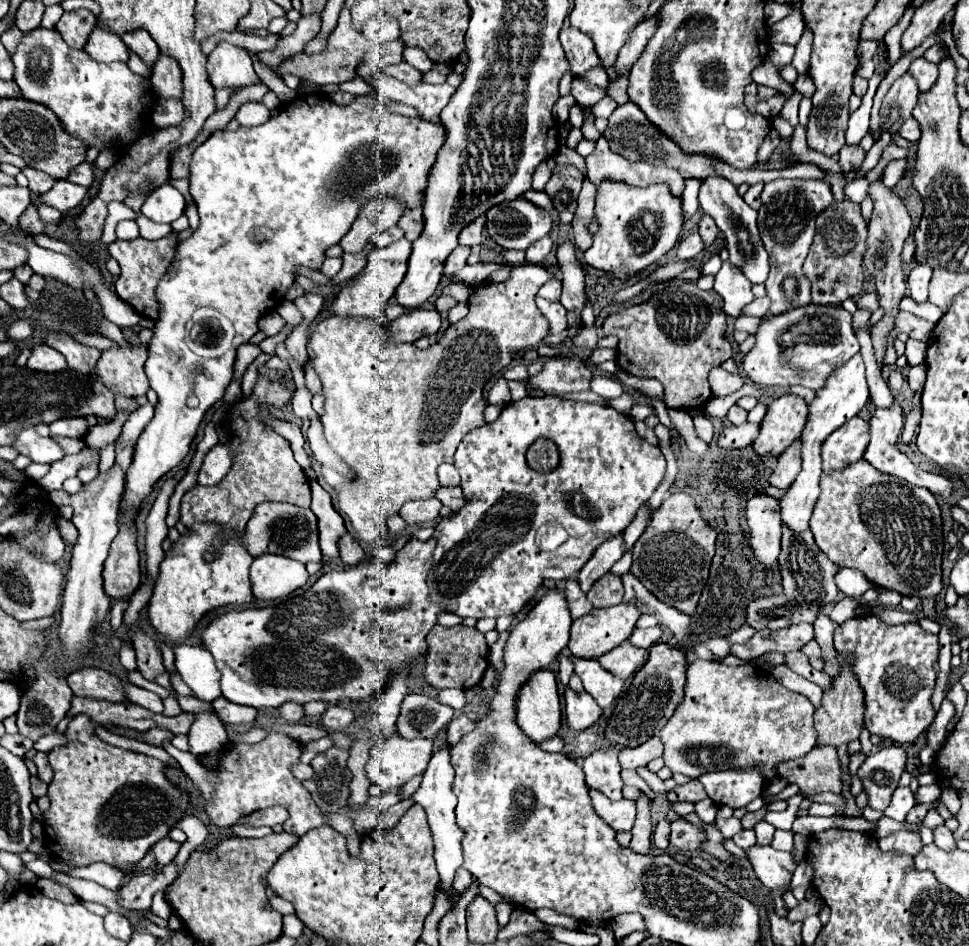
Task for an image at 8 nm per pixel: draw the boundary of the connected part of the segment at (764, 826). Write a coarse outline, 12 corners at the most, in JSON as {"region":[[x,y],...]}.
{"region":[[768,822],[754,826],[756,844],[768,846],[774,836],[774,826]]}

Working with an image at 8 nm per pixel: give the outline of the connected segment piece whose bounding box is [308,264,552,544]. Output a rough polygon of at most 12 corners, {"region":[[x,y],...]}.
{"region":[[546,266],[476,288],[418,350],[310,328],[358,538],[436,494],[484,384],[550,332]]}

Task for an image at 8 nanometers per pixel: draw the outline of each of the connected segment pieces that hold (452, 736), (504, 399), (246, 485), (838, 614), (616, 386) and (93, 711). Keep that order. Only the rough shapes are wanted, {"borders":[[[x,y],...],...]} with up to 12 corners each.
{"borders":[[[468,716],[454,718],[446,728],[446,744],[454,746],[474,728]],[[500,378],[488,392],[488,404],[506,406],[510,402],[508,382]],[[258,376],[222,420],[240,442],[220,484],[182,496],[180,522],[244,532],[260,502],[310,506],[288,440],[262,420],[292,392]],[[844,598],[826,614],[834,624],[844,624],[856,616],[858,600]],[[594,376],[590,389],[606,399],[624,392],[620,381]],[[72,698],[68,716],[86,714],[96,718],[102,702],[92,698]]]}

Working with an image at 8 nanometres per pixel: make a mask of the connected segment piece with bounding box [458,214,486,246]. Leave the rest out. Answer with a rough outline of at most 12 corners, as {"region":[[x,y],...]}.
{"region":[[478,216],[458,236],[460,244],[476,246],[482,242],[486,216]]}

